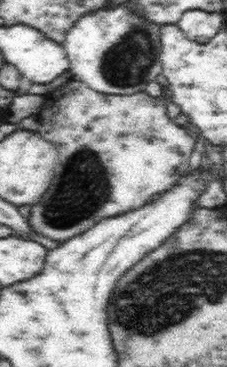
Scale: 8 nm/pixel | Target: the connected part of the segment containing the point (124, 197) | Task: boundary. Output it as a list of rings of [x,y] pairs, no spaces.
[[[69,80],[65,83],[65,86],[61,85],[59,90],[55,90],[53,94],[47,94],[44,97],[45,102],[43,102],[43,106],[41,106],[36,115],[39,123],[37,133],[45,140],[53,143],[55,148],[59,150],[59,162],[56,165],[55,178],[52,178],[47,192],[43,194],[43,198],[41,198],[37,204],[31,206],[28,224],[30,224],[30,228],[33,231],[37,232],[37,234],[41,234],[41,236],[45,236],[45,238],[50,238],[51,240],[63,243],[65,240],[89,230],[91,226],[103,219],[117,217],[119,214],[137,210],[138,208],[141,208],[141,206],[145,206],[147,203],[152,202],[166,190],[169,190],[194,164],[194,135],[187,134],[186,126],[179,124],[176,119],[173,120],[169,118],[167,115],[167,106],[165,105],[167,99],[163,97],[152,97],[145,91],[129,94],[129,96],[105,94],[93,90],[84,82],[77,80]]]

